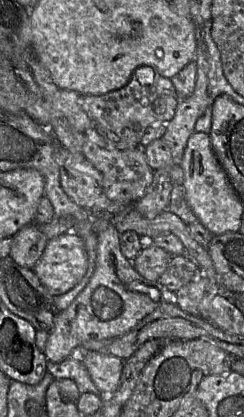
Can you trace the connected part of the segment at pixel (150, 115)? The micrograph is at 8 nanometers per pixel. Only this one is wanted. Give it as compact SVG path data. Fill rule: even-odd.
M154 70L154 74L147 78L131 76L126 85L115 91L103 95L81 95L79 104L91 119L93 128L110 146L128 150L140 147L148 127L171 121L179 99L171 79Z

